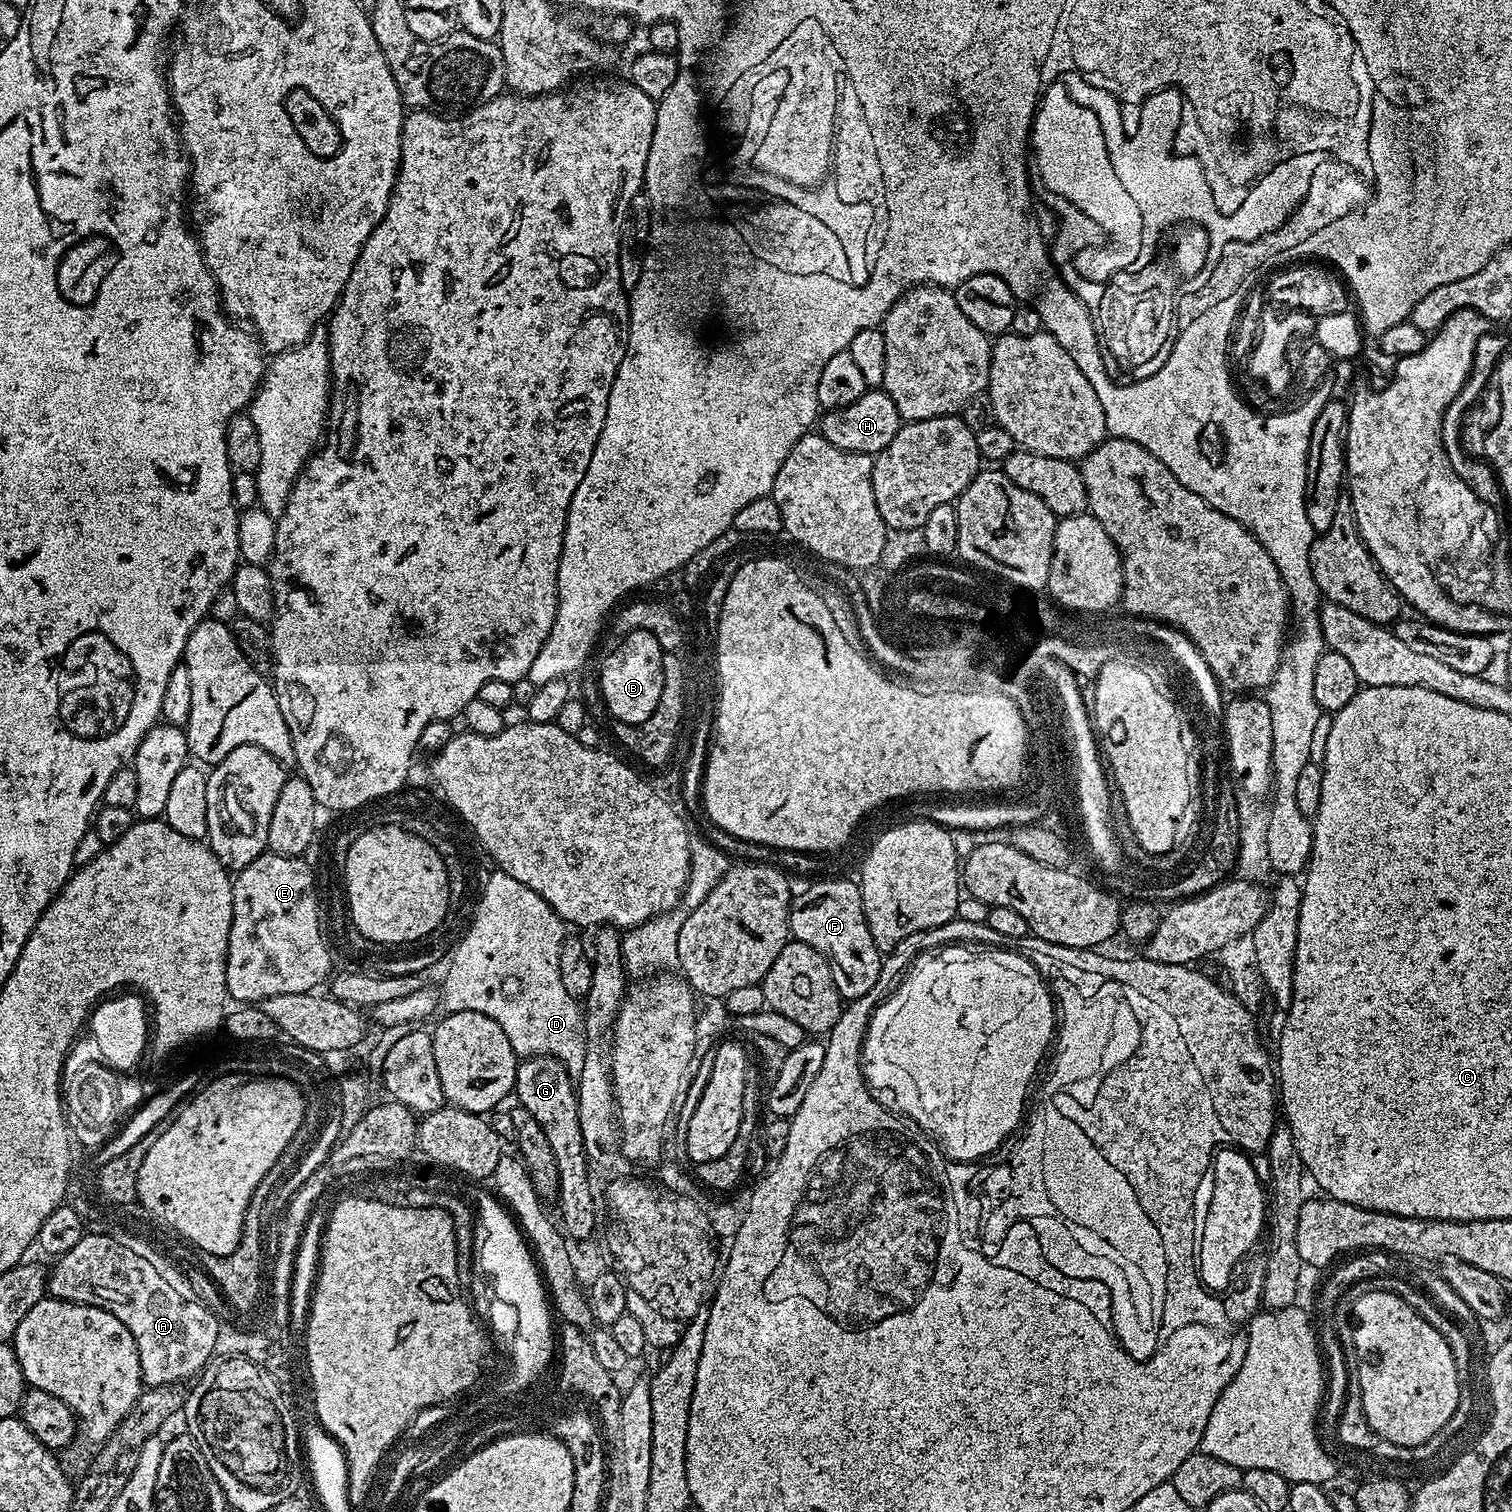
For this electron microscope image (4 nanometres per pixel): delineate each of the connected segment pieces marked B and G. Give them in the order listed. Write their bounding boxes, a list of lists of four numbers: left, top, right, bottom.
[[598,630,664,724],[514,1056,596,1240]]

